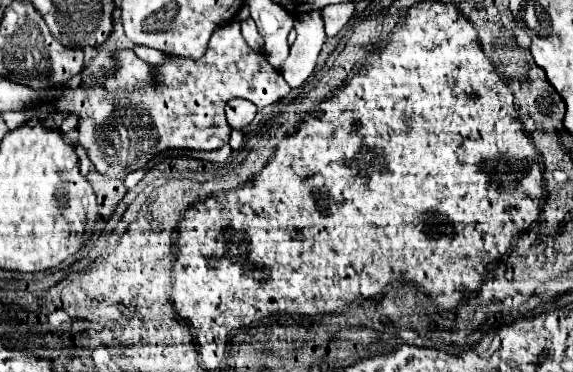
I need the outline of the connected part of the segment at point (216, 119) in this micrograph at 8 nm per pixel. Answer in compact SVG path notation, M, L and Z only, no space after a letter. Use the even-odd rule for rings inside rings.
M238 19L230 21L228 25L220 25L220 29L212 33L208 49L198 61L168 55L168 61L164 61L164 65L152 67L152 73L154 79L150 83L144 83L138 91L132 93L120 91L112 95L104 85L80 83L76 87L72 85L64 87L54 99L46 101L54 107L54 111L78 117L78 143L88 151L88 157L94 163L96 171L108 175L110 179L124 179L128 173L142 169L150 159L168 149L196 149L196 151L220 149L224 143L228 143L232 131L230 125L226 123L224 107L234 97L250 99L254 105L264 109L268 105L278 103L290 93L288 83L284 81L278 69L272 69L266 53L258 53L248 47L244 37L240 35Z

